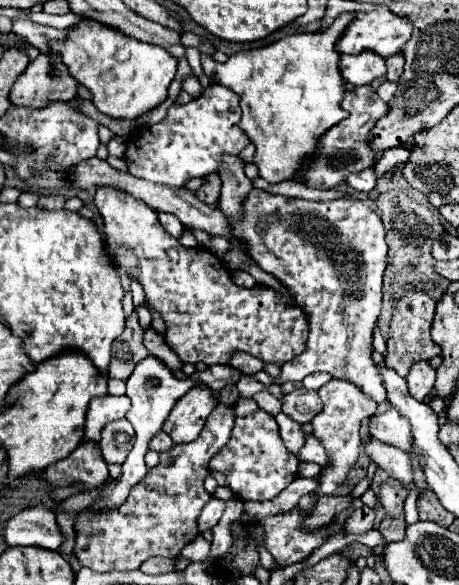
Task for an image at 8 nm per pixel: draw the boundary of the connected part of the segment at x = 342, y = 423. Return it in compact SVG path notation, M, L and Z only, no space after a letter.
M331 379L317 393L323 401L323 409L313 417L311 425L313 425L313 435L321 441L321 445L329 453L329 465L323 465L321 473L317 475L319 485L311 493L313 503L317 503L321 497L333 495L335 489L347 479L351 467L355 465L355 461L359 457L359 445L361 445L359 425L361 425L361 419L371 417L377 409L373 399L369 399L367 395L361 395L361 391L357 391L357 387L353 387L351 383L345 383L341 379Z

